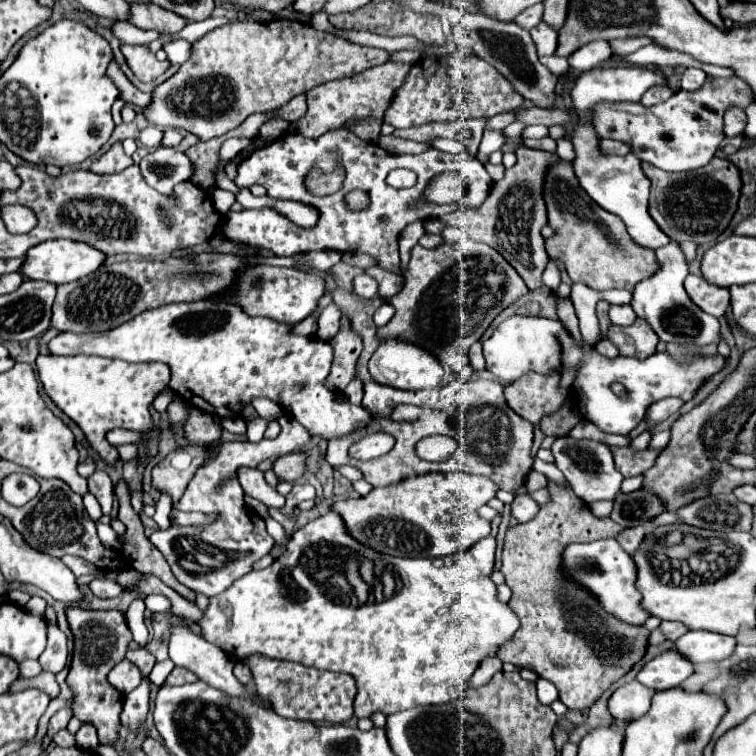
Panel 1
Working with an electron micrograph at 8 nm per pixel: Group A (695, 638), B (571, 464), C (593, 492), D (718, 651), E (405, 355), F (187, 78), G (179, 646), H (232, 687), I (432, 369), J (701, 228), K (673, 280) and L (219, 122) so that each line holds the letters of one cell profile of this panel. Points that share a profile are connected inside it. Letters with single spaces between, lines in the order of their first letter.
A D
B C
E I
F L
G H
J
K

